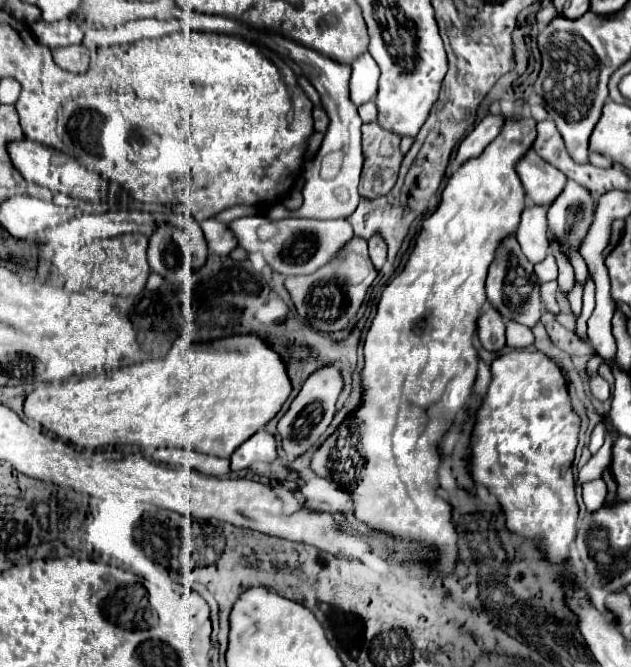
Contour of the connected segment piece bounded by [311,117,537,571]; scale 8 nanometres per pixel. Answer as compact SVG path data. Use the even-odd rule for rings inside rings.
M531 117L505 121L501 133L485 147L485 151L463 163L449 179L437 211L423 221L423 229L405 269L385 287L379 301L377 315L365 339L363 405L315 451L311 463L319 477L331 479L357 493L353 515L359 521L403 539L439 547L443 559L435 567L437 571L451 571L457 555L457 533L451 521L451 505L437 495L437 469L441 465L437 443L453 425L455 415L465 407L477 377L477 349L473 345L473 335L477 331L481 309L487 303L485 279L497 245L517 231L519 215L525 209L525 189L515 165L533 147L537 137L535 125L535 119ZM335 445L345 445L345 459Z

